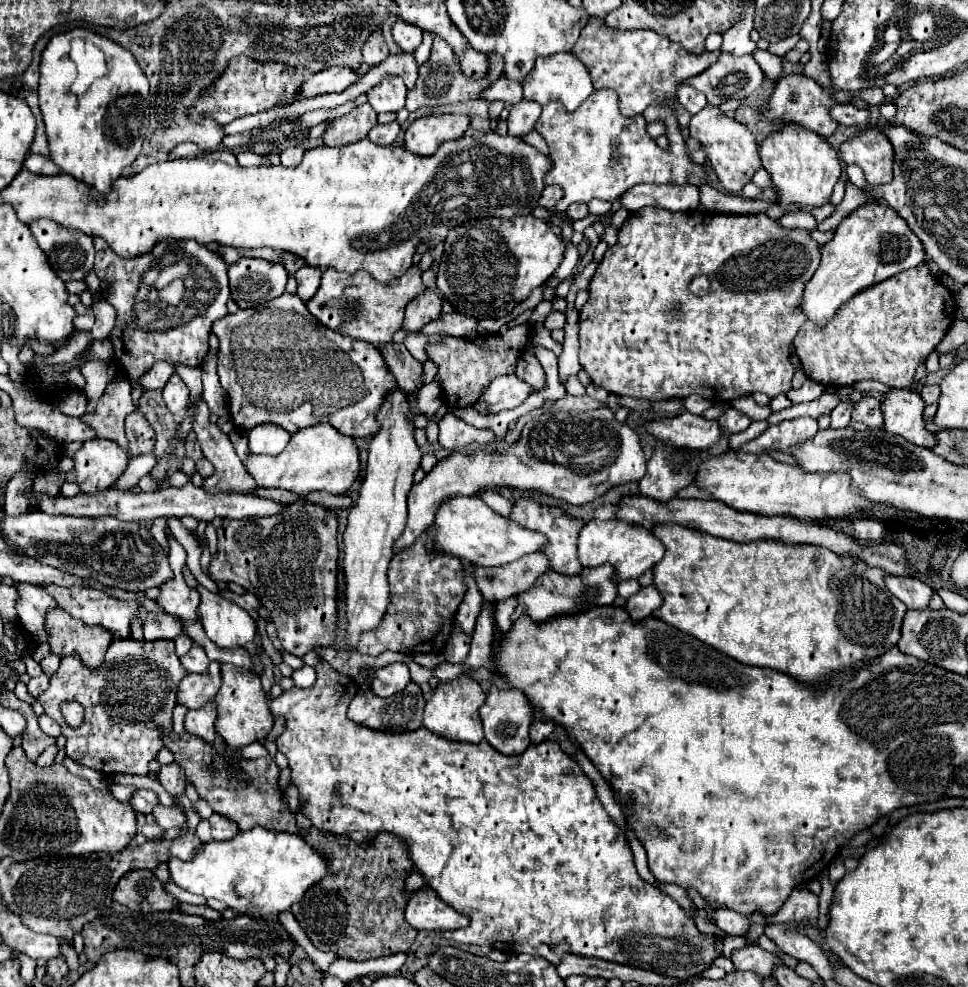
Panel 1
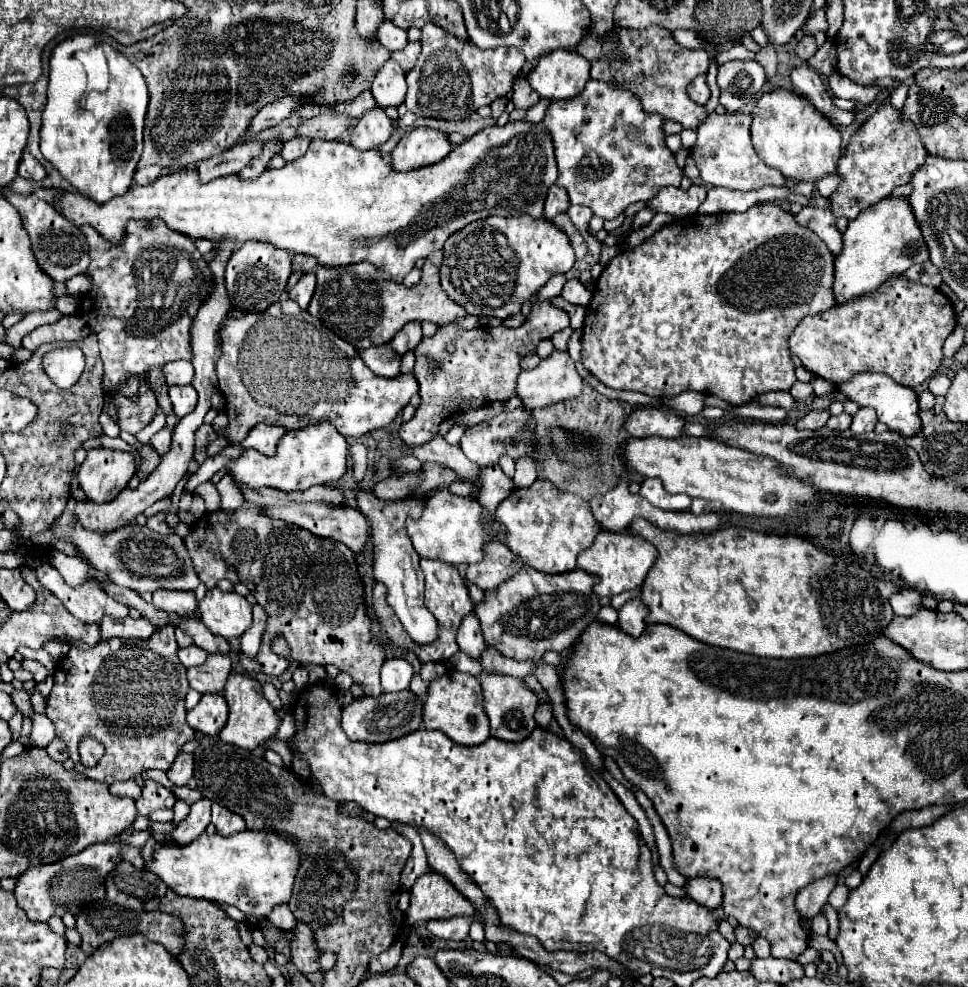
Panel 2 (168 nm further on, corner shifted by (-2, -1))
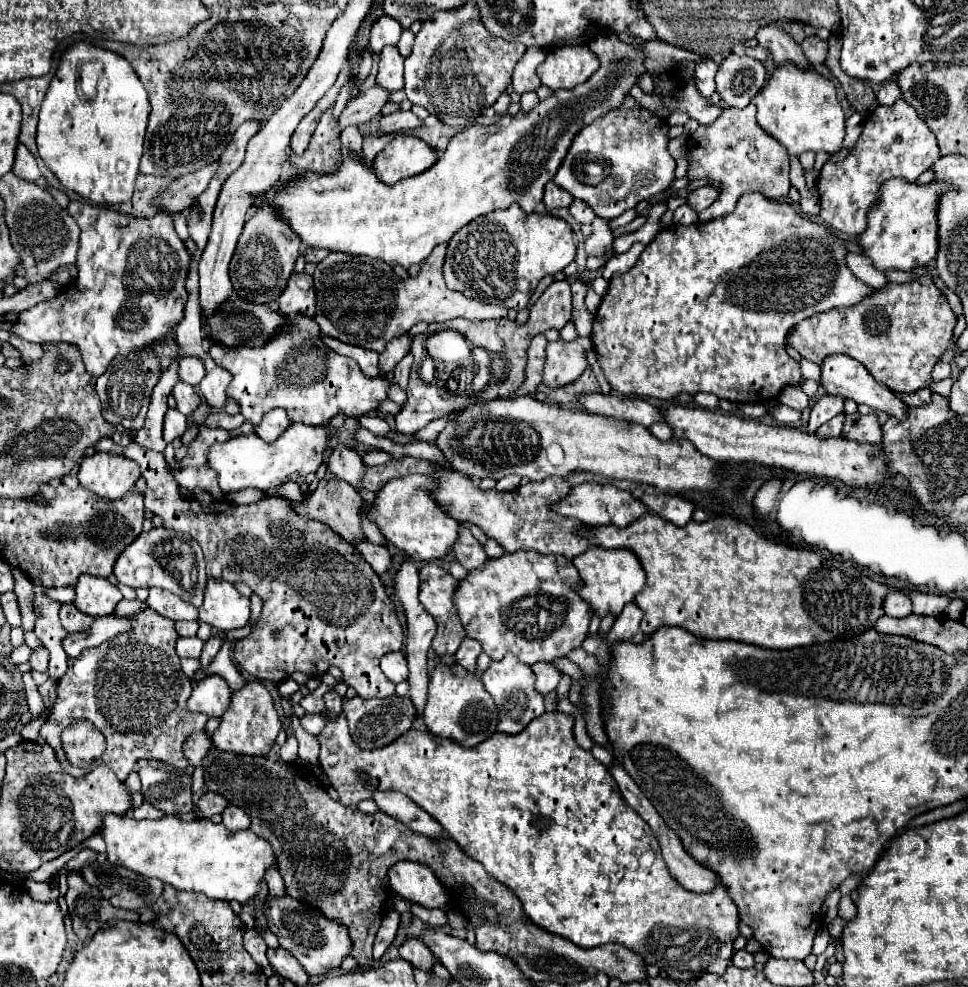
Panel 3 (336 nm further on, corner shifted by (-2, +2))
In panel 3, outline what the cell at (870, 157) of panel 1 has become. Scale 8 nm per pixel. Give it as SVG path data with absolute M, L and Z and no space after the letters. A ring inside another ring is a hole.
M898 100L892 106L878 106L864 122L864 130L852 152L842 162L826 162L820 170L818 192L822 222L844 234L858 236L866 228L866 212L876 200L878 186L888 178L914 182L936 158L940 158L936 136L910 104Z

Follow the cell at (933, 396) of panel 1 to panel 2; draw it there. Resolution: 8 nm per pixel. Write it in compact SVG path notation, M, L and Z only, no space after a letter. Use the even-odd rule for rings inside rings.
M936 373L930 383L928 383L928 389L934 393L934 395L946 395L948 389L950 389L950 379L944 375L944 373Z

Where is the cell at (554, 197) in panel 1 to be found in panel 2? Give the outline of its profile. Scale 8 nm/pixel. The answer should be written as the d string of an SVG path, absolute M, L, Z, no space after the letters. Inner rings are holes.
M552 185L552 187L548 189L548 195L546 195L544 217L546 217L546 219L552 219L554 215L564 213L568 207L570 207L570 199L568 199L566 189L562 189L562 187L558 187L558 185Z

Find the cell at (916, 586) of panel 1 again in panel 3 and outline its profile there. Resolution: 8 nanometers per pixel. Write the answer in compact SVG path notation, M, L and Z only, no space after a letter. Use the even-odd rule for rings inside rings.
M894 590L892 594L886 596L884 610L892 618L904 618L904 616L910 616L912 614L912 604L910 604L910 598L904 592Z

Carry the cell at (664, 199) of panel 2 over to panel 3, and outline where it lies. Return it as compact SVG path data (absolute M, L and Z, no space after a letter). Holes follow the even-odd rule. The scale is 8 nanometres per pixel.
M702 186L702 188L696 188L696 190L688 192L686 204L688 204L692 210L702 212L702 210L708 208L716 198L718 198L718 190L716 190L714 186Z

